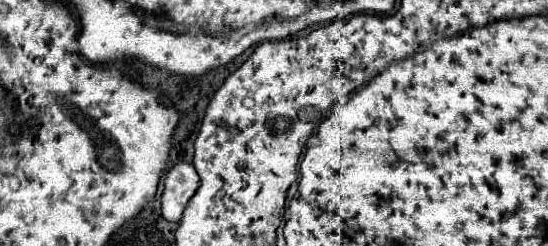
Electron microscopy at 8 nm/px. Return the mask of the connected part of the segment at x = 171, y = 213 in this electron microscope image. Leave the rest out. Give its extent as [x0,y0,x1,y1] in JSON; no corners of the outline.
[161,162,199,222]

